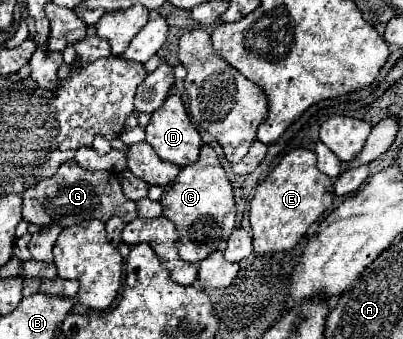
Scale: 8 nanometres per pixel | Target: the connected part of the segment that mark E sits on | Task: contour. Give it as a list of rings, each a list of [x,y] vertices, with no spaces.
[[[295,149],[287,153],[281,163],[257,187],[251,205],[249,221],[253,233],[253,249],[257,253],[289,251],[293,249],[307,229],[327,211],[333,203],[333,179],[323,175],[315,165],[315,155],[309,149]]]

